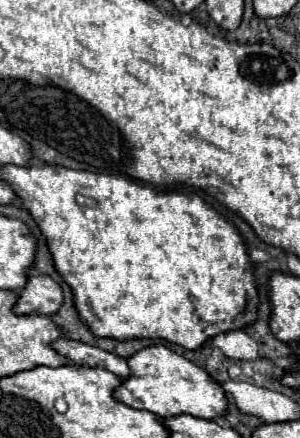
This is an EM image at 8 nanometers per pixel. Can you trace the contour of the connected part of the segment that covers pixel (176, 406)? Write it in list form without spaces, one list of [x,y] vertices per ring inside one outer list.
[[[153,345],[147,347],[133,357],[127,359],[133,375],[121,383],[119,389],[115,389],[115,399],[121,403],[139,409],[155,413],[161,419],[177,417],[177,415],[193,415],[197,419],[205,421],[217,421],[227,415],[229,403],[227,393],[221,383],[217,383],[203,367],[191,363],[189,359],[177,355],[175,351]]]

